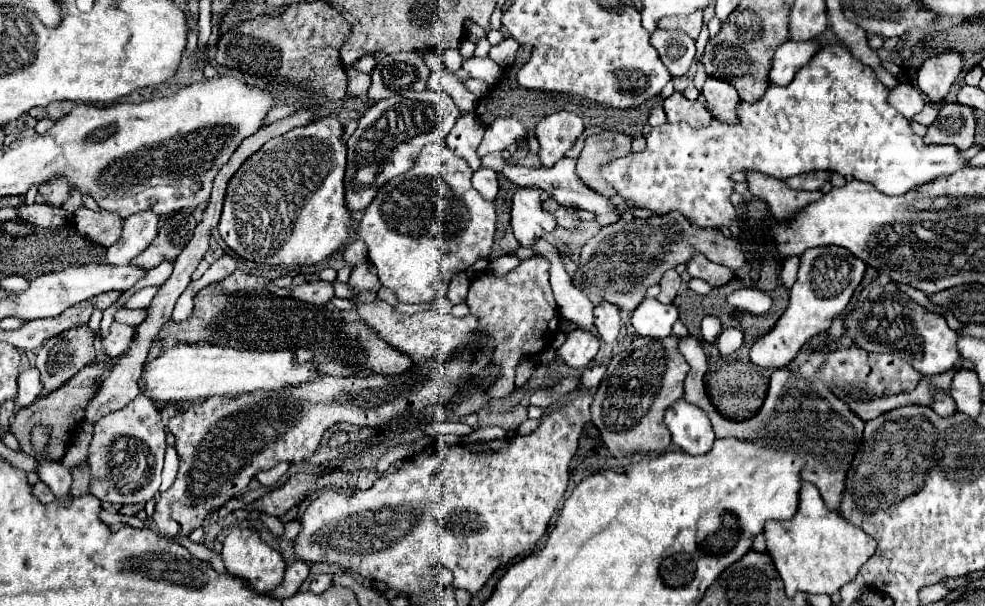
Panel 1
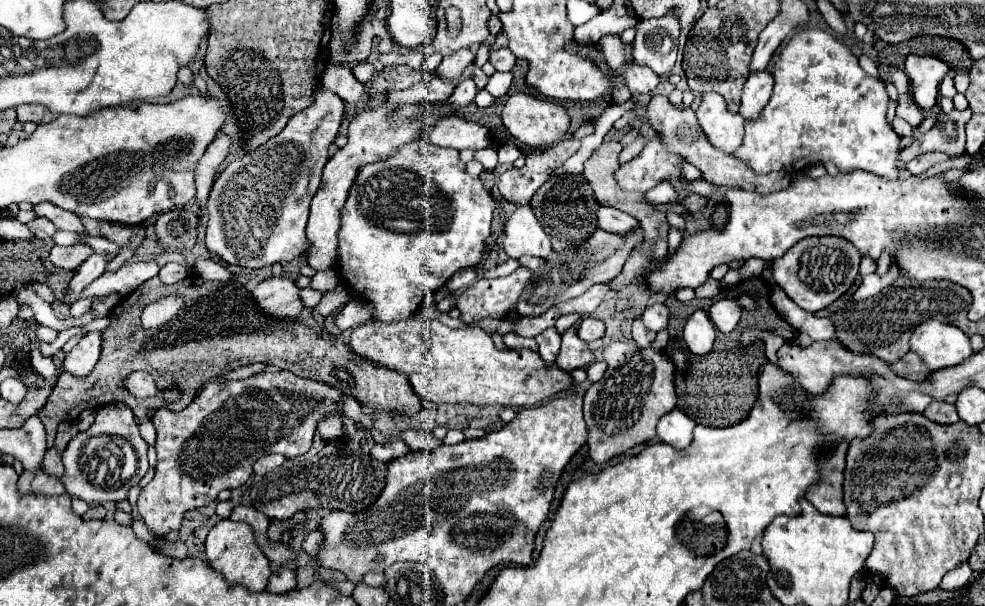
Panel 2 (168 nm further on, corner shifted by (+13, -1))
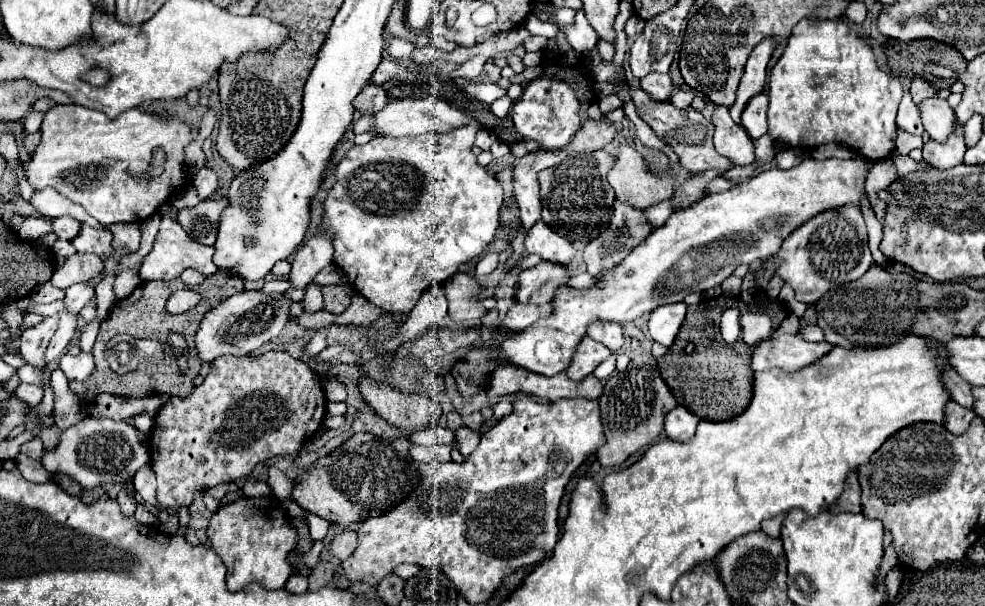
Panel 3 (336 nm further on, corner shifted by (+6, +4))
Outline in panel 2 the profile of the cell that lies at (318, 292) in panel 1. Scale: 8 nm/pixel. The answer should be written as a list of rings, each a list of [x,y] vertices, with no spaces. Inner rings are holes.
[[[268,278],[262,280],[254,290],[252,298],[264,314],[272,314],[276,318],[296,320],[302,312],[304,304],[298,298],[298,286],[286,278]]]

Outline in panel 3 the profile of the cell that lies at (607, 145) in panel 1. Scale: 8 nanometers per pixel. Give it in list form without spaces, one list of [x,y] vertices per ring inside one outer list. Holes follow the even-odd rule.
[[[621,143],[619,153],[615,155],[615,165],[607,175],[615,189],[615,197],[635,209],[647,209],[673,197],[675,179],[663,173],[661,177],[647,173],[643,161],[643,155],[635,147]]]

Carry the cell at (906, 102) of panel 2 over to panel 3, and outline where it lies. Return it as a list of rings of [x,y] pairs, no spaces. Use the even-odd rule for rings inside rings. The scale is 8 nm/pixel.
[[[925,99],[917,105],[921,113],[921,121],[925,131],[931,135],[933,141],[943,141],[949,137],[955,125],[955,113],[945,99]]]

